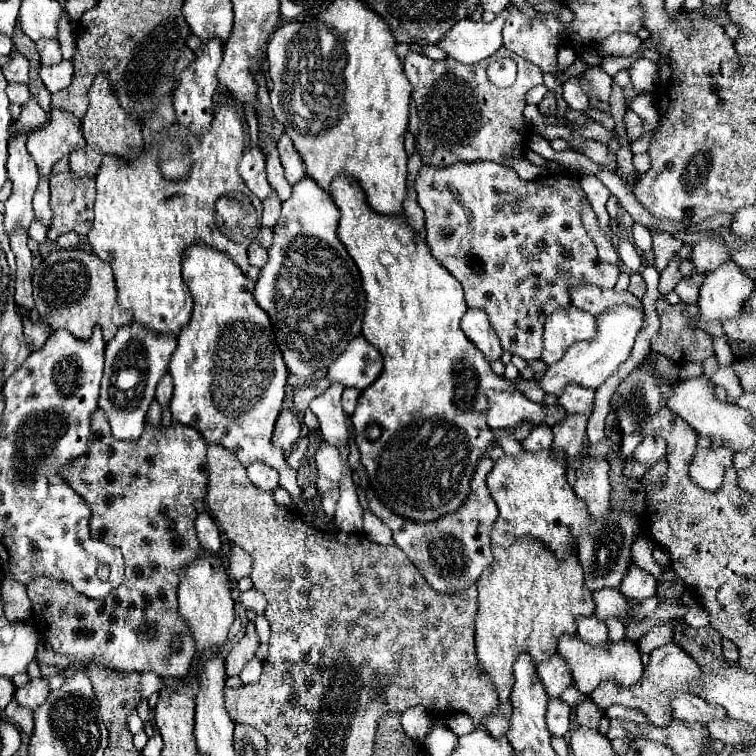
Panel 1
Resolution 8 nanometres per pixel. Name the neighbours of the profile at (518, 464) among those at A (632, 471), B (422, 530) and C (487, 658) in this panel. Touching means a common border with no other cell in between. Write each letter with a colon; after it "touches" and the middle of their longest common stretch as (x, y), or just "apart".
A: apart
B: touches (492, 499)
C: touches (536, 539)

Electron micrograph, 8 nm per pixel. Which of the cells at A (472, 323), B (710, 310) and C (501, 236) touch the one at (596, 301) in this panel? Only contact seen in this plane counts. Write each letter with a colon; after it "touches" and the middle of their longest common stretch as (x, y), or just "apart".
A: apart
B: apart
C: touches (588, 283)

